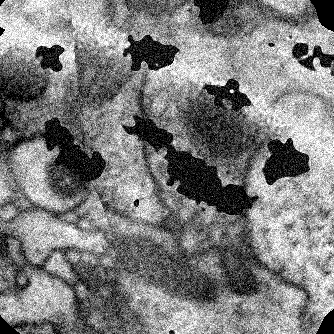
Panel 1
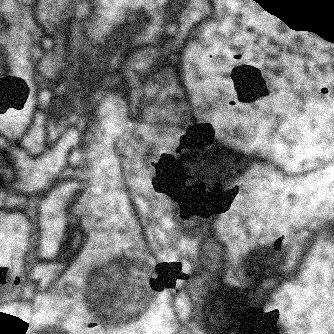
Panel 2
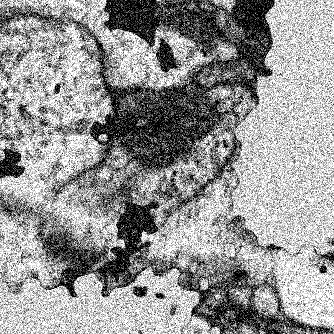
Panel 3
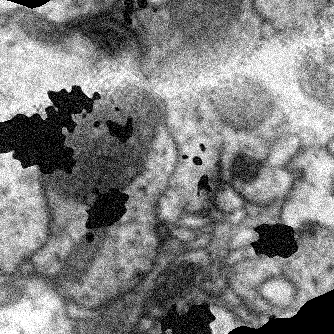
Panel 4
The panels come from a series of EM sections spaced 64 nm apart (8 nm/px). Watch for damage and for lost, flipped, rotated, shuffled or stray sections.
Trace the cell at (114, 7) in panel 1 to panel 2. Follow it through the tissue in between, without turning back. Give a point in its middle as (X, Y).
(183, 304)

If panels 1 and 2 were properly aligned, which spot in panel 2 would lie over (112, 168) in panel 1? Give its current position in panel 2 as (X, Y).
(95, 193)

